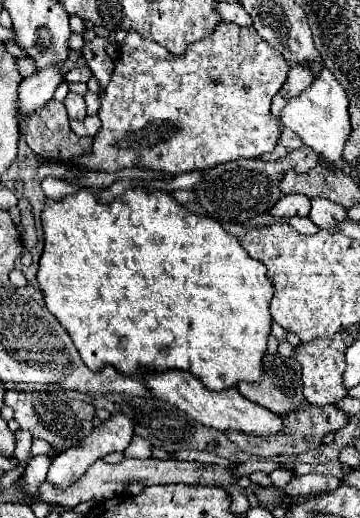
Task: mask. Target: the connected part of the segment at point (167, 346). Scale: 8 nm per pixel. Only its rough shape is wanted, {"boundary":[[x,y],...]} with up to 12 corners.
{"boundary":[[169,192],[47,198],[91,370],[259,382],[271,280]]}

